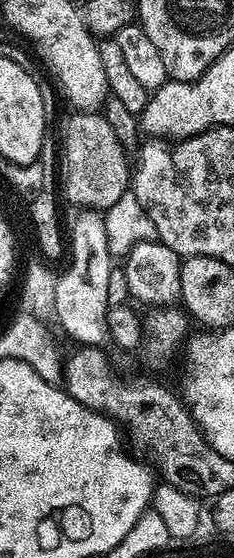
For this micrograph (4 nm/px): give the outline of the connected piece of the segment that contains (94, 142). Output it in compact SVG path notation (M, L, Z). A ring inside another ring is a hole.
M74 113L62 131L62 181L66 199L78 209L105 209L120 199L132 183L132 163L126 160L127 148L123 147L102 113Z

